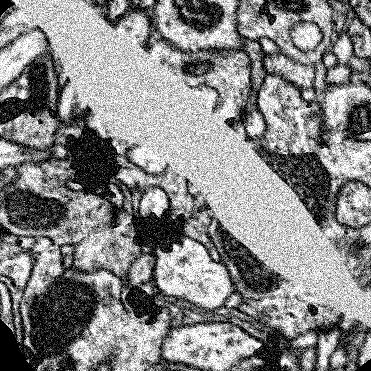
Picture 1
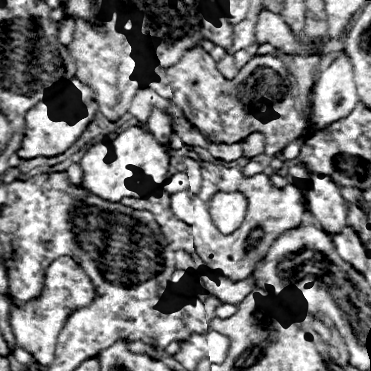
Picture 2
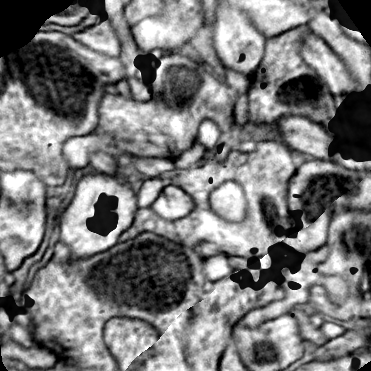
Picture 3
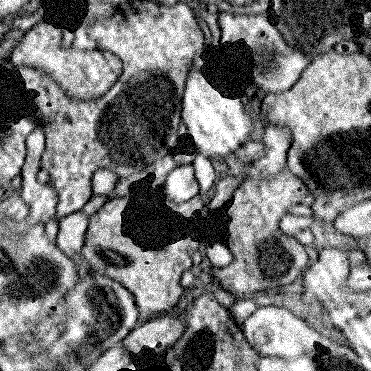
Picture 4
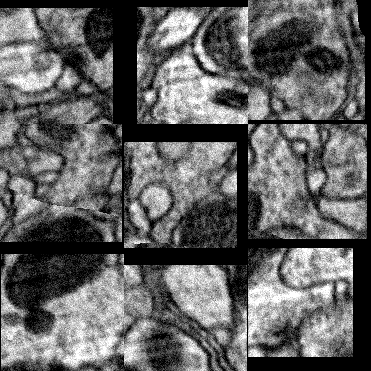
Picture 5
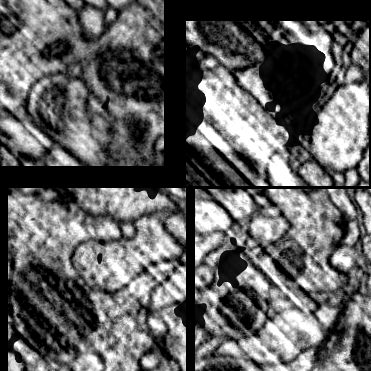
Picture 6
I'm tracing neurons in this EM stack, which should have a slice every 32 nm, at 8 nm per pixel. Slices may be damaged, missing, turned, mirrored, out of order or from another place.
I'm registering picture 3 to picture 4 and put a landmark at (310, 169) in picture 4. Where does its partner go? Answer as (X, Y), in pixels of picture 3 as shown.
(85, 107)

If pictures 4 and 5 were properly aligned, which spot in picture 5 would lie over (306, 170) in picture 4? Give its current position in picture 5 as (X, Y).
(93, 229)

